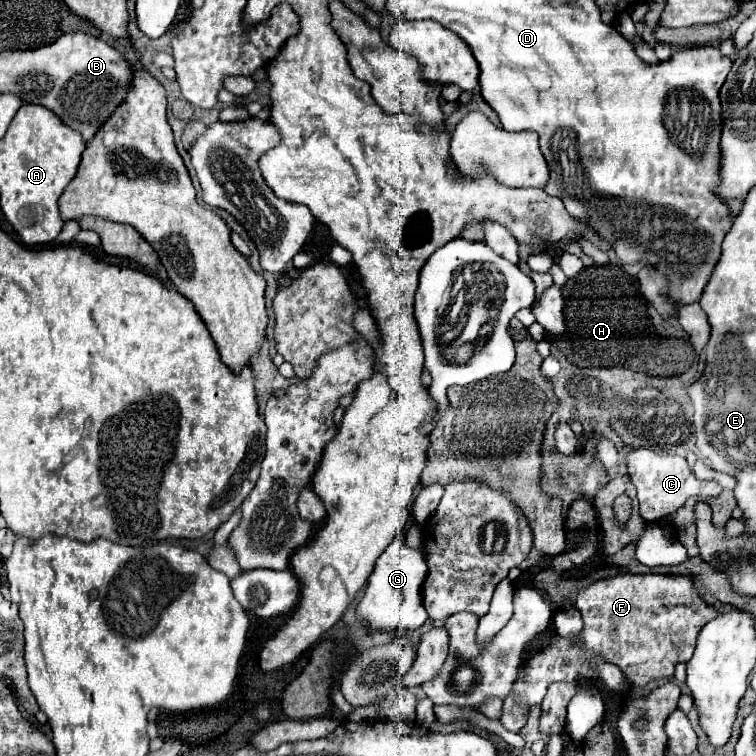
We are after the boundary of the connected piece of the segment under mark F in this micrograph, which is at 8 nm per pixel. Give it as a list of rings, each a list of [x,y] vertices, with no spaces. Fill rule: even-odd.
[[[620,574],[592,582],[580,590],[576,608],[584,620],[584,650],[598,652],[620,666],[632,686],[672,676],[678,662],[692,658],[696,636],[716,612],[698,596],[696,586],[684,576],[666,574]]]

